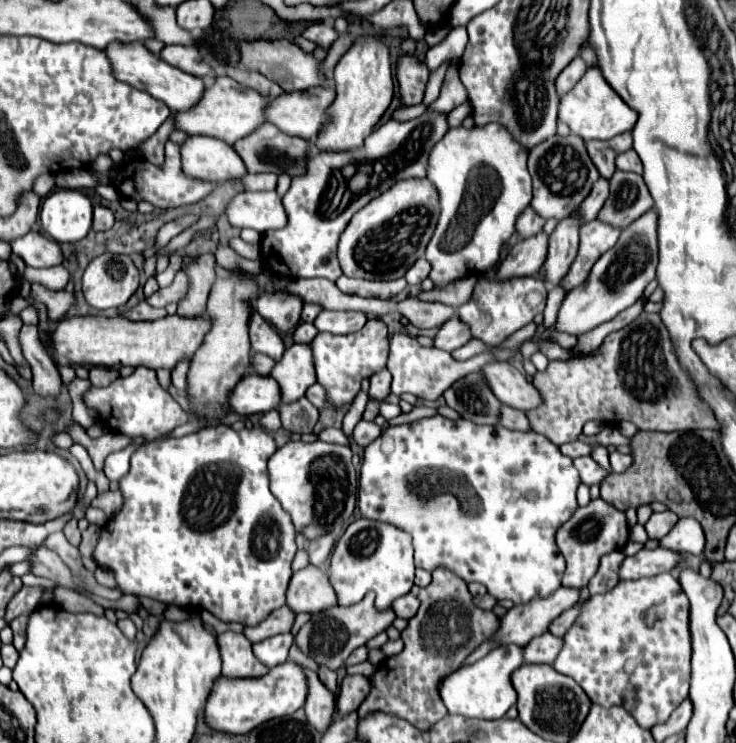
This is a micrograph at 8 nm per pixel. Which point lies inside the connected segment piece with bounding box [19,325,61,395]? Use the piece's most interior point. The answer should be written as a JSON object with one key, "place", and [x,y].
{"place":[46,381]}

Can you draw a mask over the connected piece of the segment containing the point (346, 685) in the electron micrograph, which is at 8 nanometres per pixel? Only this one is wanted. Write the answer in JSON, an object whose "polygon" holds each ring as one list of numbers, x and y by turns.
{"polygon":[[347,675,341,681,341,691,337,697,337,717,345,717,357,711,367,693,369,693,369,683,363,675]]}

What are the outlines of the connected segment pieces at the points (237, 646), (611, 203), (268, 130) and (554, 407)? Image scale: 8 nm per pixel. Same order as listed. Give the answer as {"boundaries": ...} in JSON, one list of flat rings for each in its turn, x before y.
{"boundaries":[[[225,631,217,637,217,647,223,661,223,677,261,677,267,673,267,667,257,661,251,651,251,643,243,633]],[[615,171,609,179,609,185,609,199,597,215,605,219,605,223,613,223,615,227,627,227,651,209,653,199,641,175,631,171]],[[265,123,265,127,261,127,261,131,255,131,253,135,241,139,241,143,235,143,233,147,241,155,241,159,245,159,249,173,275,173,275,175,287,173,289,177,301,177,307,173,307,161,311,159,313,143,309,143,301,137,285,135,275,125]],[[641,313,631,325,611,333,601,345,601,355,573,357,569,361,549,361,549,367,533,377,533,385,537,387,543,403,537,409,525,411,525,415,531,423,531,429,535,433,545,435,555,445,577,441,583,425,591,419,603,419,613,425,617,421,631,421,639,429,661,431,661,433,717,429,713,413,709,411,709,407,705,407,705,403,701,403,689,379,685,379,685,373,681,371,677,357,673,355,669,333,665,331,661,317,657,313]]]}

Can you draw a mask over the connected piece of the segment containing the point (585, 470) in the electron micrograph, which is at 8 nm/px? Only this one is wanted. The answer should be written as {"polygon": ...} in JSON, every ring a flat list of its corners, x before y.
{"polygon":[[577,457,577,459,573,459,573,465,575,465,575,469,579,471,581,481,583,481,585,485,601,483,601,479,607,475,591,457]]}

